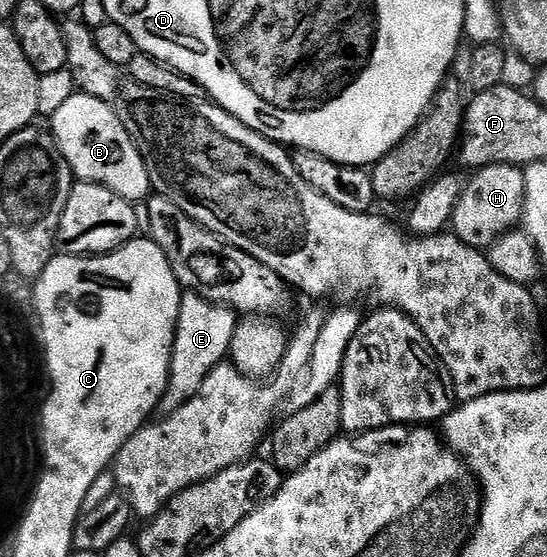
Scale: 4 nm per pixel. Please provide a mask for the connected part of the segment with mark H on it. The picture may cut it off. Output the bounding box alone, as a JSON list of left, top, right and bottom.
[450,164,525,250]

